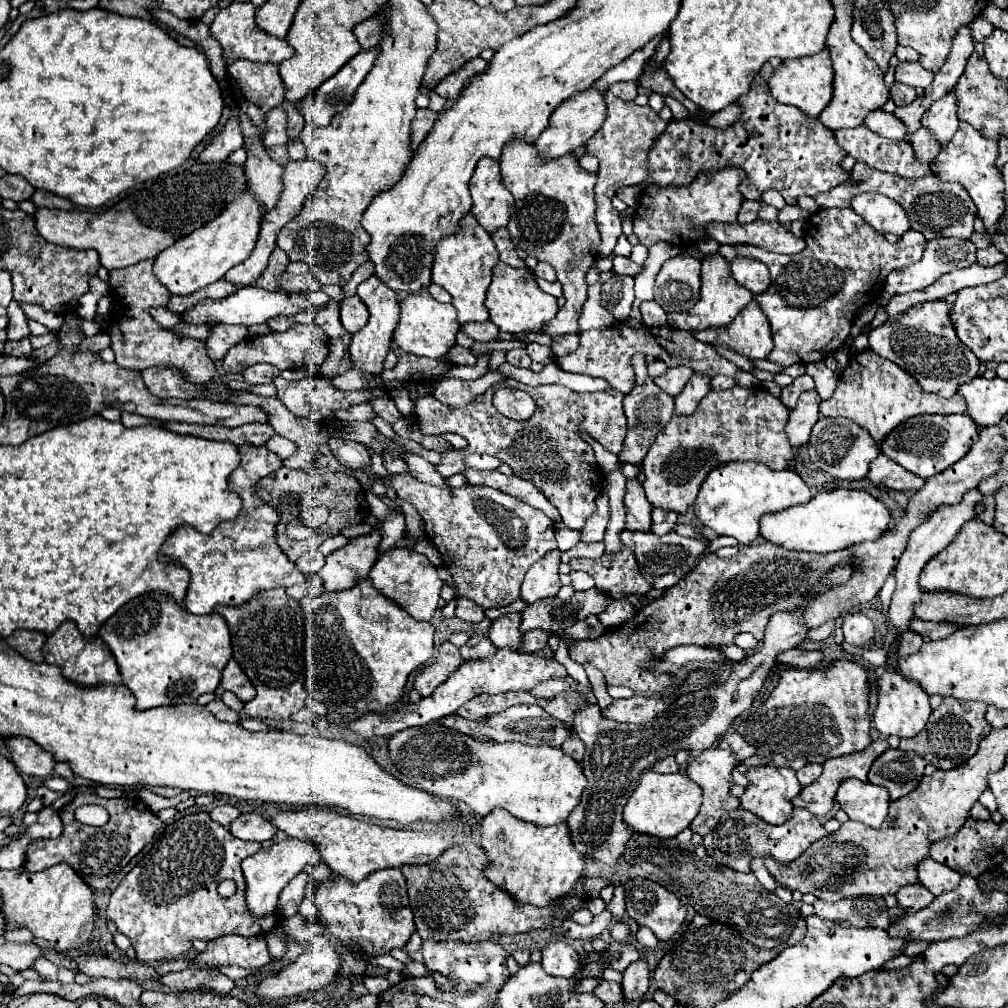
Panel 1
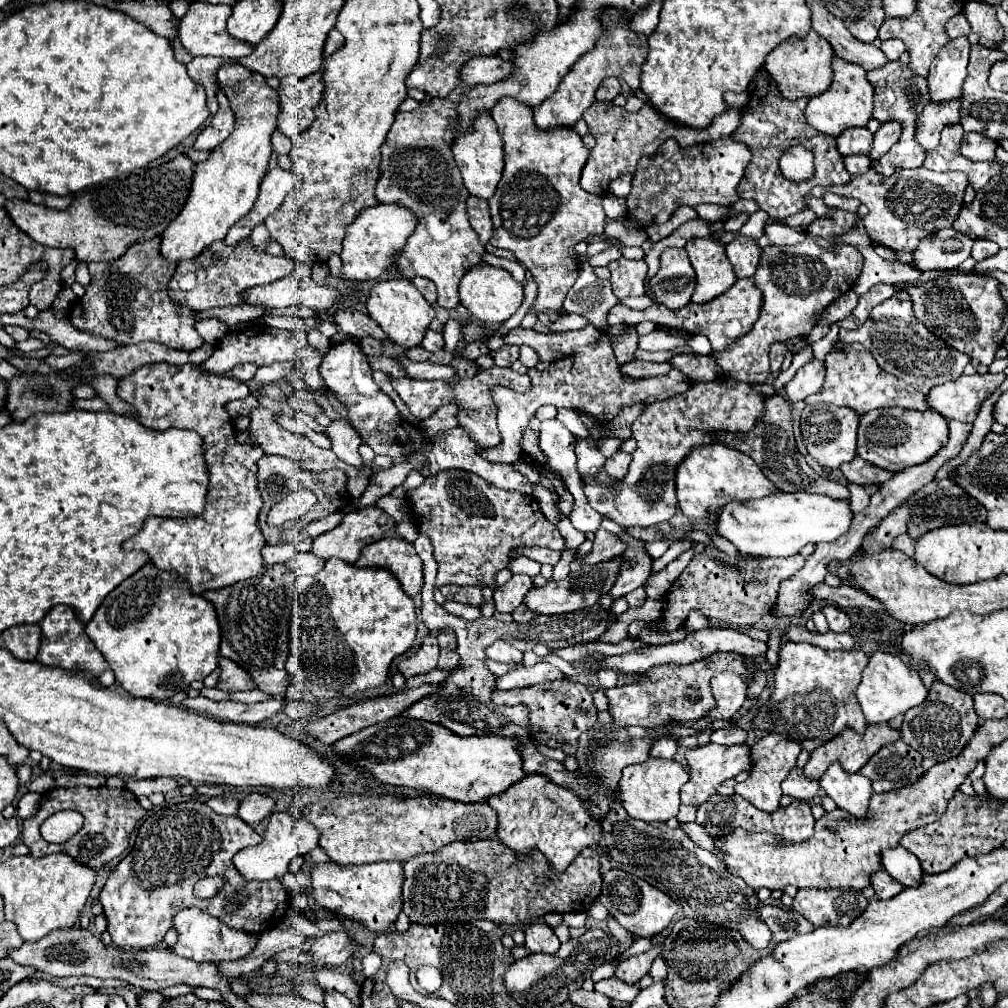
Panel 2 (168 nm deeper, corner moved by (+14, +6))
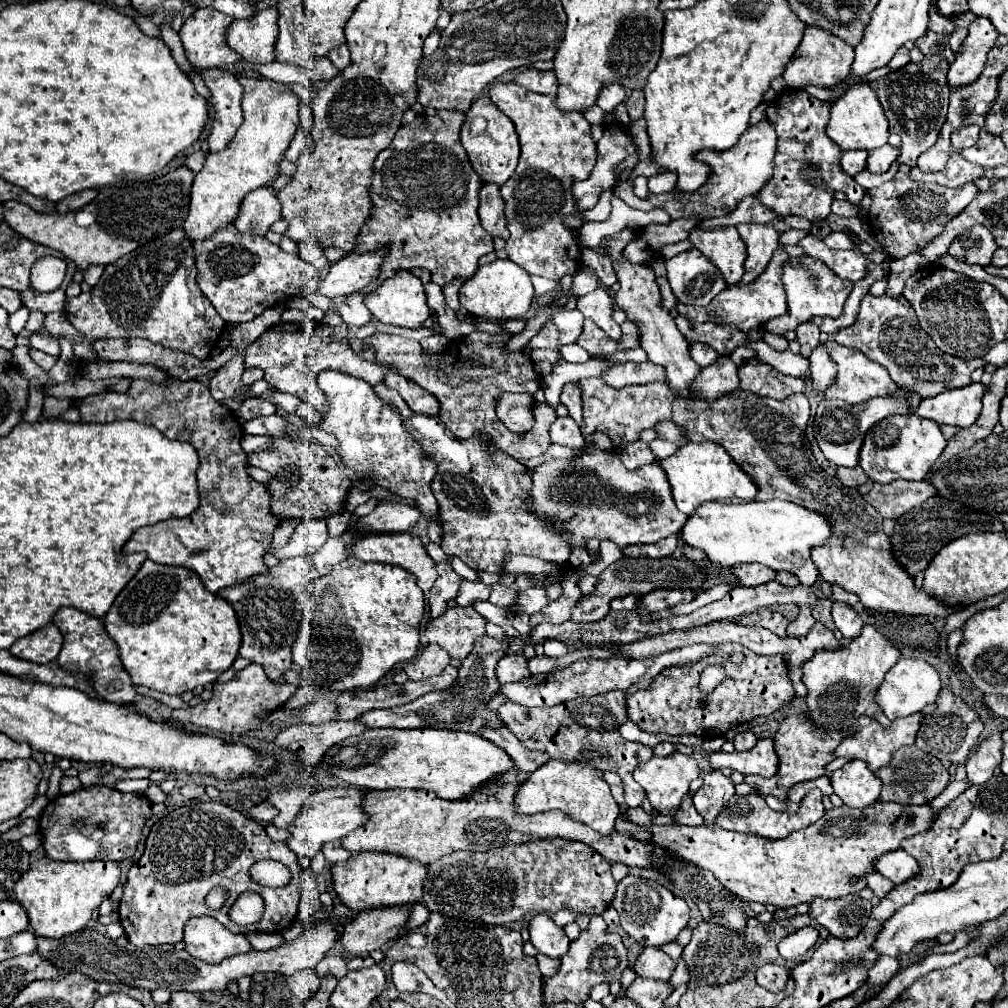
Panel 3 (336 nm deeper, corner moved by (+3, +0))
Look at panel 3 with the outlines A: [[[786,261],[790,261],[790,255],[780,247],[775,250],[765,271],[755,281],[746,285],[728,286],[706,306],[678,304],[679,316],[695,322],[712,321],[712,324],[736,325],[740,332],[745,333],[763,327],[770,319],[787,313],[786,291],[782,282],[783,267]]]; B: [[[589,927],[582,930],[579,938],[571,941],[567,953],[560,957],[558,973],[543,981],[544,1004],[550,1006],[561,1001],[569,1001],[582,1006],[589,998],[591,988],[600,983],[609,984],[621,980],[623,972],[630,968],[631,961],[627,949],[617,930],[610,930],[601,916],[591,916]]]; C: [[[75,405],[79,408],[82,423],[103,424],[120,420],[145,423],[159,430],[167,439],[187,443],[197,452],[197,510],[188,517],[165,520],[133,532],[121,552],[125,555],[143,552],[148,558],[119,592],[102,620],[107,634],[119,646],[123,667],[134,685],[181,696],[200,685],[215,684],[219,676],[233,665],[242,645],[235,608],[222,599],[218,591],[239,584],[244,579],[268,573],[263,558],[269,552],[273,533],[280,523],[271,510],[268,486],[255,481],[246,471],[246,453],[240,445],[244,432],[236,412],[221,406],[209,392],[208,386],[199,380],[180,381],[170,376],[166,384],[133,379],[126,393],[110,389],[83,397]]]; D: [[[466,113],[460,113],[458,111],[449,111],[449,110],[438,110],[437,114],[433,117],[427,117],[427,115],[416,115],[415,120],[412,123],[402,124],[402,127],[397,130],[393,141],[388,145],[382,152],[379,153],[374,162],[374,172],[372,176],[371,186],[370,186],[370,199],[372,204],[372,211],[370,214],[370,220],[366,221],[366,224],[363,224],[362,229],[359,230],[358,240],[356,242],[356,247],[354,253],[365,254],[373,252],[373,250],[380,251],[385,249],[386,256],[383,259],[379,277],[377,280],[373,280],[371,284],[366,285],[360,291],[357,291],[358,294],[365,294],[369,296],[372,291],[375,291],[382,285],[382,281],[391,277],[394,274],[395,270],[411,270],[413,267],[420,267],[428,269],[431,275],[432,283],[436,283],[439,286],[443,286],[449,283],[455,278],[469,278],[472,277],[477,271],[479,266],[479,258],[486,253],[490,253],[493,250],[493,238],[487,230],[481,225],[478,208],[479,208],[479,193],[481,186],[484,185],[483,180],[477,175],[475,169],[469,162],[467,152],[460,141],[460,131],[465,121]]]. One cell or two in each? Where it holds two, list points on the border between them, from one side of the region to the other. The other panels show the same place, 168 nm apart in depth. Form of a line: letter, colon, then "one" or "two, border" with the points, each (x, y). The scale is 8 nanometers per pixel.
A: one
B: one
C: two, border (147, 558), (154, 562), (190, 568), (208, 590), (217, 594)
D: one

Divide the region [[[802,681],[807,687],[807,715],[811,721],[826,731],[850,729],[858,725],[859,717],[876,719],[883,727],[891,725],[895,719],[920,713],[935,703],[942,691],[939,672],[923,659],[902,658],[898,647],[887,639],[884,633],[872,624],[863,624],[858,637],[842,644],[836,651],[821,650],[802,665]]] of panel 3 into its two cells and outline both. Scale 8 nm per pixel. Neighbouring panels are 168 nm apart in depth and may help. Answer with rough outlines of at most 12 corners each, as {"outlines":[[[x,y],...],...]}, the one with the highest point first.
{"outlines":[[[872,624],[802,665],[826,731],[891,720],[876,693],[902,659]],[[899,659],[876,693],[891,722],[920,713],[942,691],[935,667]]]}

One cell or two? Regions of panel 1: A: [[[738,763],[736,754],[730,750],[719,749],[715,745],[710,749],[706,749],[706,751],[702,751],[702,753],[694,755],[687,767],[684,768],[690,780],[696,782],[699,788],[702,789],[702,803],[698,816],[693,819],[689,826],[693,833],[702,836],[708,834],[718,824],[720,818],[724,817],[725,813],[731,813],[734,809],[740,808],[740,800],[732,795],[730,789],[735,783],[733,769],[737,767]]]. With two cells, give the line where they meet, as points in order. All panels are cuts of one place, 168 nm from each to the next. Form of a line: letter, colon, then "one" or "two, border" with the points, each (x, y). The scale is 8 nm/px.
A: one

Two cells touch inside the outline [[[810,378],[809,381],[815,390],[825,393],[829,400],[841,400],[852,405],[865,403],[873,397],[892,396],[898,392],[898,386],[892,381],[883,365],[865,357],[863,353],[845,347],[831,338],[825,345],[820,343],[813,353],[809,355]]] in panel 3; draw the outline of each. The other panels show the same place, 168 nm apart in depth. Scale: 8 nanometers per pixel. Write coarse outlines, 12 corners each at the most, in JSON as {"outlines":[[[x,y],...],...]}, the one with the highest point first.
{"outlines":[[[832,338],[838,365],[826,399],[855,405],[892,396],[898,386],[883,365]],[[823,343],[813,349],[810,383],[825,392],[835,381],[838,365]]]}

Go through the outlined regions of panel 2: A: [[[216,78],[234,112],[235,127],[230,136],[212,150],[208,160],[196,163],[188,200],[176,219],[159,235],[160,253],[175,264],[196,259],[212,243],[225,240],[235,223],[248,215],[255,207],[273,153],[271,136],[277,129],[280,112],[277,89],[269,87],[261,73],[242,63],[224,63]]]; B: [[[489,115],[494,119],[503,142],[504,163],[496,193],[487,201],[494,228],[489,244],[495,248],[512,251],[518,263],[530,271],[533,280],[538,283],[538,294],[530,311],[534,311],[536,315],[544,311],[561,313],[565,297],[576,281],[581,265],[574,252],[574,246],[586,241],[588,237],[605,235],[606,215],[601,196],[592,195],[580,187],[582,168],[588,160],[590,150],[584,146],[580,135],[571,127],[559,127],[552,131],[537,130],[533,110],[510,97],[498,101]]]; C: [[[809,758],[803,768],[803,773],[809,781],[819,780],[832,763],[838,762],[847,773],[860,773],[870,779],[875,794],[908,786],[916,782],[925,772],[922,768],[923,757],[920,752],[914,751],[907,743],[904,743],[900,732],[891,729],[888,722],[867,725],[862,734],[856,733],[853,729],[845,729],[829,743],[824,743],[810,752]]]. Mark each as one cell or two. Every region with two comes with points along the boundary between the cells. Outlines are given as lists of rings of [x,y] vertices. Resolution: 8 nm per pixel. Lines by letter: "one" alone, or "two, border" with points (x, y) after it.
A: one
B: one
C: two, border (900, 740), (884, 744), (858, 772)

